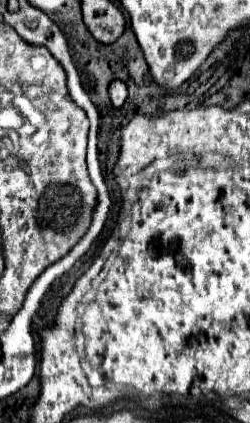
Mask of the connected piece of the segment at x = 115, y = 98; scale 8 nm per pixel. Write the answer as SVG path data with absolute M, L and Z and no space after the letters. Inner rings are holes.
M119 79L111 81L111 85L109 85L109 97L111 97L111 103L115 107L121 107L125 103L125 99L127 99L127 87L125 87L125 83L119 81Z

